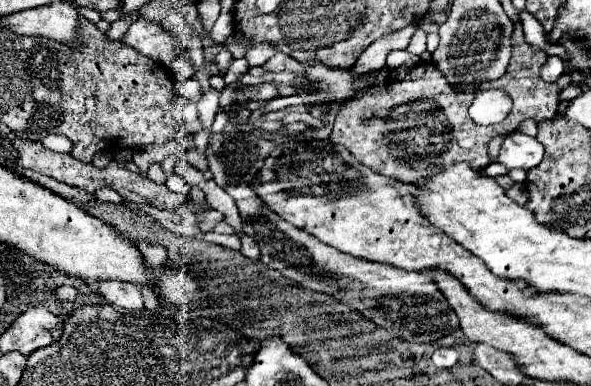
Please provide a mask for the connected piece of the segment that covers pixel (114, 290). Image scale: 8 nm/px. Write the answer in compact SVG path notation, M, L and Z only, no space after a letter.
M104 280L98 284L98 292L114 306L130 310L130 312L142 312L144 310L144 302L142 302L142 292L140 286L136 284L122 284L122 282L114 282L114 280Z

